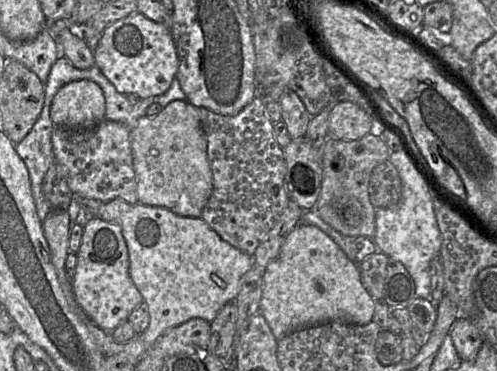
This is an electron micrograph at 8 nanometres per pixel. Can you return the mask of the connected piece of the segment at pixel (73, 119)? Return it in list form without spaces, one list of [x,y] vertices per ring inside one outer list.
[[[89,80],[70,82],[56,93],[50,116],[55,127],[87,130],[105,119],[106,102],[101,87]]]

